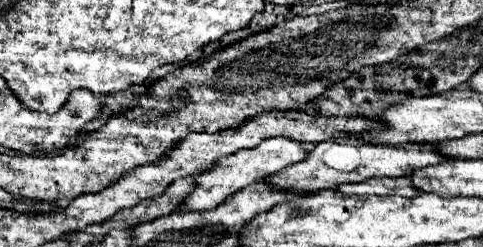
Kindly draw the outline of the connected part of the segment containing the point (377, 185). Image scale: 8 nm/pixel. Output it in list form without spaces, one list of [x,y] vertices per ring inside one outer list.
[[[370,178],[358,184],[342,184],[338,186],[340,192],[344,194],[398,194],[398,196],[406,196],[412,198],[418,194],[418,190],[412,188],[410,178]]]

